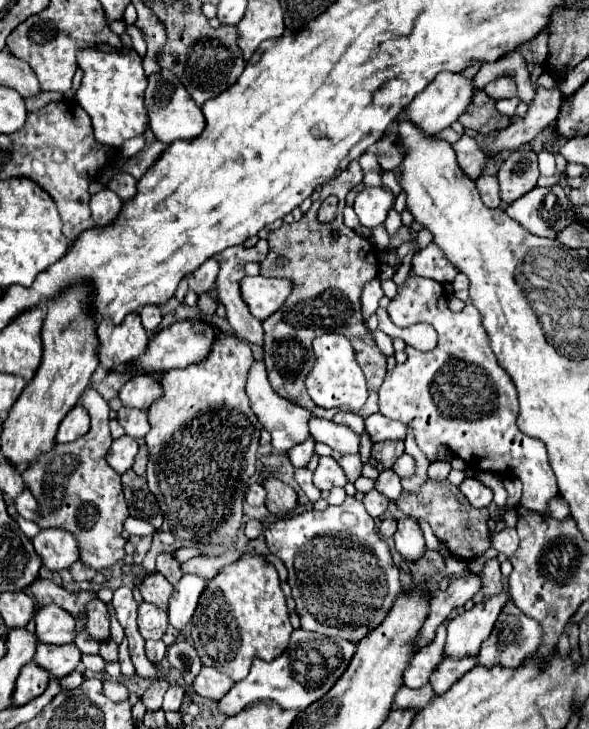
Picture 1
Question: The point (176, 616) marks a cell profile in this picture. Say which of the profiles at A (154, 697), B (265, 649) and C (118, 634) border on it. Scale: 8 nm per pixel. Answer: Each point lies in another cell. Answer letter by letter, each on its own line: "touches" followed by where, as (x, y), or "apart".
A: apart
B: touches (197, 603)
C: apart

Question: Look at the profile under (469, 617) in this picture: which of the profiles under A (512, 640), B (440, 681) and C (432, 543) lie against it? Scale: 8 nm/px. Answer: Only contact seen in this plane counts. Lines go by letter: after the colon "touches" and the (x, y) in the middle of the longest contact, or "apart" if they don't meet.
A: touches (492, 628)
B: touches (459, 658)
C: apart

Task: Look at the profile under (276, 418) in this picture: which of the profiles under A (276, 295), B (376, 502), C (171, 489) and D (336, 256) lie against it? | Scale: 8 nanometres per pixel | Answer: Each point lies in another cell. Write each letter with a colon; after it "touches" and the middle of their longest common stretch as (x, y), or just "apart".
A: apart
B: apart
C: touches (249, 399)
D: touches (275, 390)

